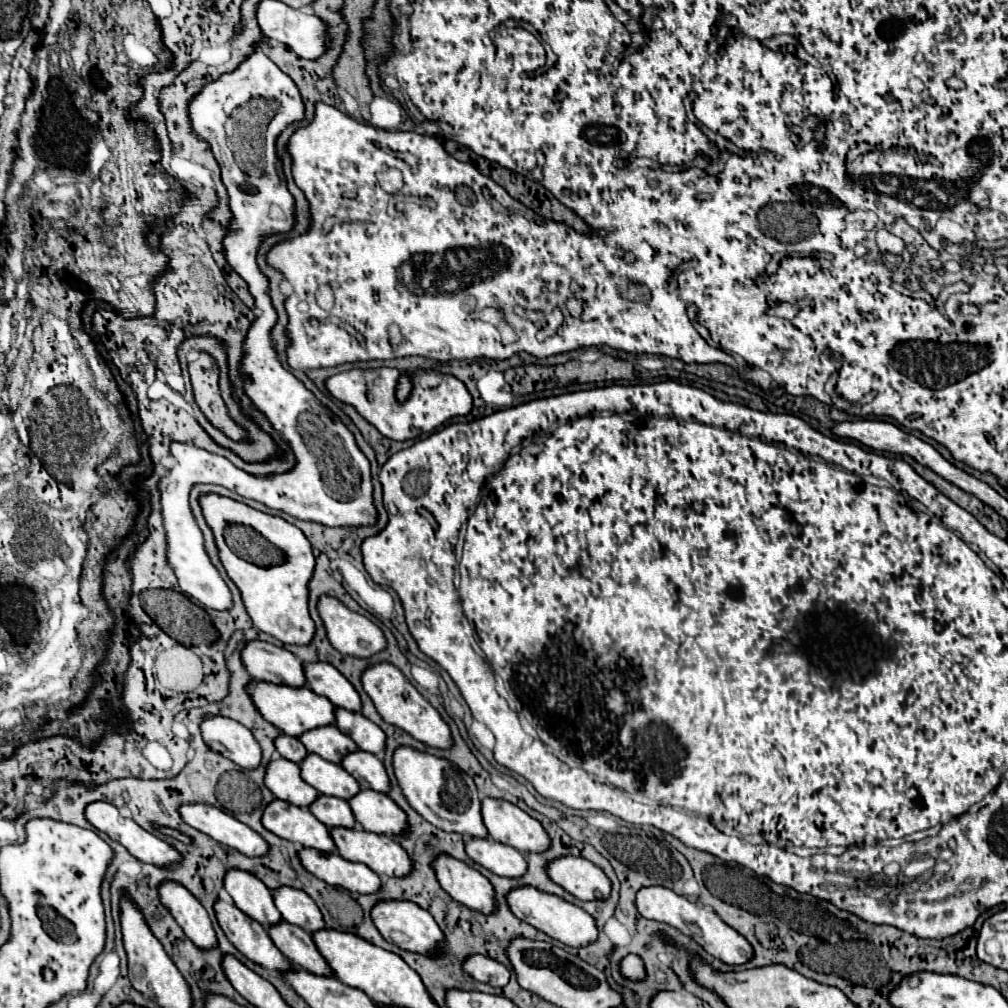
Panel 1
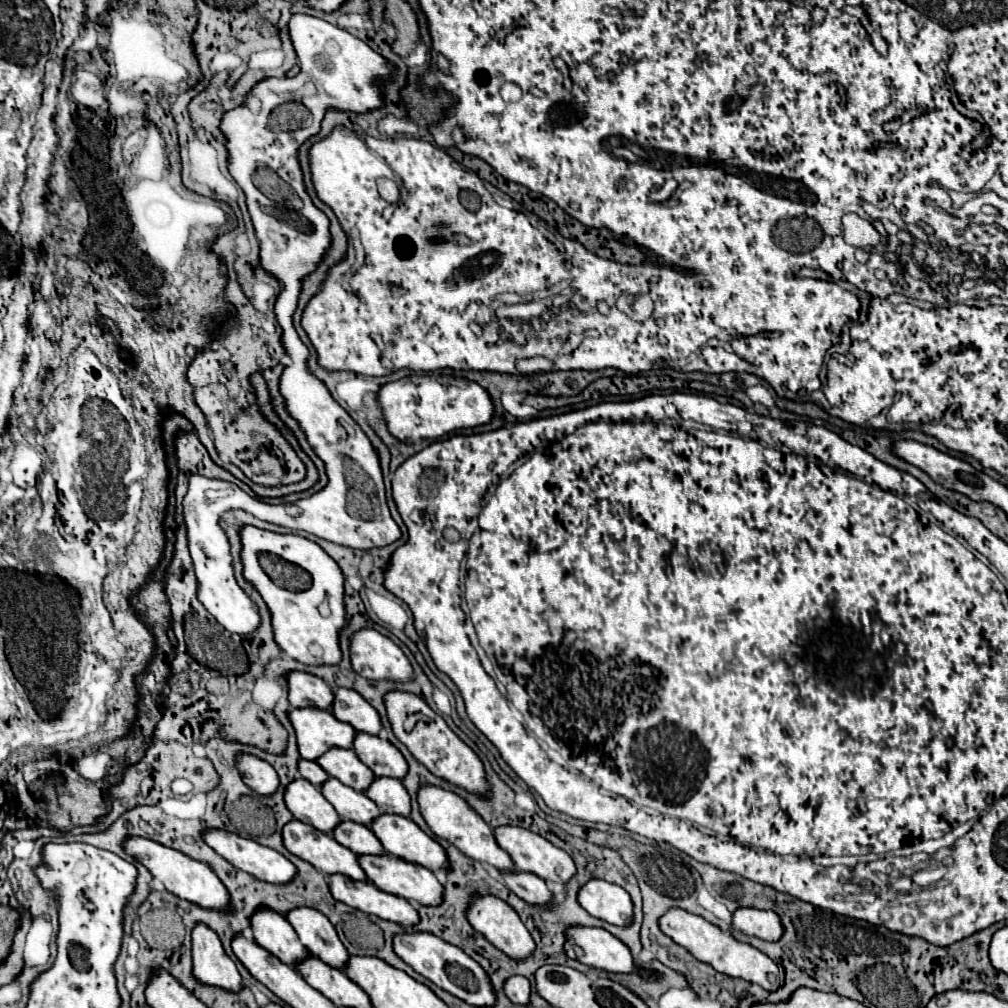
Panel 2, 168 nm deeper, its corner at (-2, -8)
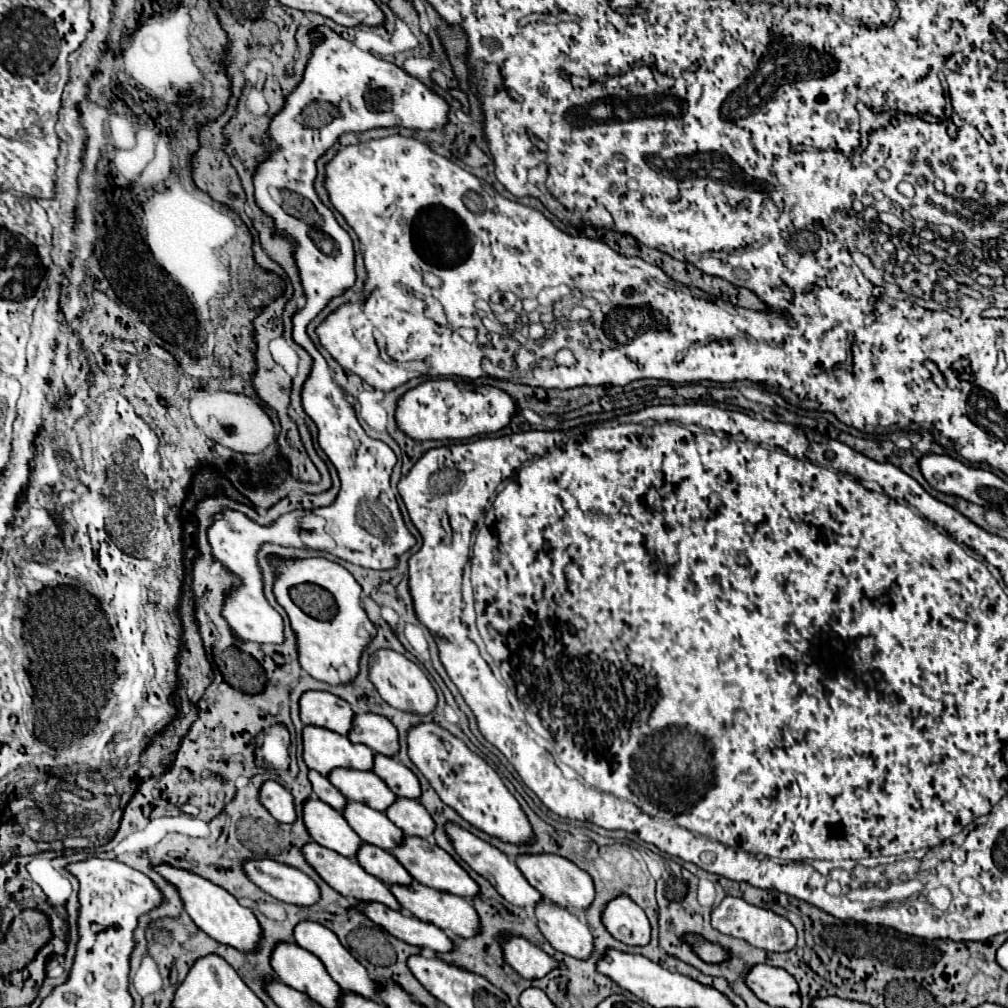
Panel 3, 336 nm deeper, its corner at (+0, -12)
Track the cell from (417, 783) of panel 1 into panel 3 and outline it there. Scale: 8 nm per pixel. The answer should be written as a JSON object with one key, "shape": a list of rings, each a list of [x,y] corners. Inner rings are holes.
{"shape":[[[447,821],[447,823],[445,823],[445,833],[447,833],[447,837],[451,839],[451,843],[453,843],[457,855],[459,855],[473,871],[477,871],[481,877],[485,877],[485,879],[503,895],[503,899],[507,899],[507,901],[513,903],[513,905],[521,905],[521,907],[523,907],[523,905],[533,907],[535,901],[541,899],[541,893],[539,893],[535,887],[529,885],[529,881],[523,877],[523,873],[517,869],[517,865],[515,865],[505,853],[501,853],[497,847],[493,847],[493,845],[487,843],[487,841],[483,841],[481,837],[475,837],[471,831],[463,829],[461,825],[457,825],[457,823],[453,823],[453,821]]]}

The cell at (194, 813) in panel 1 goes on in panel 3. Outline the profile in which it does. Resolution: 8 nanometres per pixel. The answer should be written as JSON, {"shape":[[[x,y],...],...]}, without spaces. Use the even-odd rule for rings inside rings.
{"shape":[[[247,859],[243,871],[259,889],[283,903],[313,905],[319,899],[319,889],[311,877],[275,859]]]}

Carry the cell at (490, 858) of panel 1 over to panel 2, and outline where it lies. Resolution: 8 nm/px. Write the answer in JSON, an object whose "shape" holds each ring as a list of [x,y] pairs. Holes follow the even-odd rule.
{"shape":[[[501,873],[505,879],[505,885],[523,901],[527,901],[529,905],[551,905],[553,903],[553,893],[549,891],[549,887],[545,885],[543,879],[539,879],[537,875],[531,873]]]}

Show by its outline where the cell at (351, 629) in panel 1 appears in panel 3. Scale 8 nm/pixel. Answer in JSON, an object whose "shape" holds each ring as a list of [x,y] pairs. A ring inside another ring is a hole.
{"shape":[[[379,649],[369,657],[369,681],[375,685],[377,693],[395,709],[413,713],[429,713],[435,709],[437,695],[425,673],[413,661],[393,649]]]}

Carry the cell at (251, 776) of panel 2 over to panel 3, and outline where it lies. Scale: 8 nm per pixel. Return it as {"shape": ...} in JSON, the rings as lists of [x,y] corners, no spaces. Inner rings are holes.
{"shape":[[[265,781],[259,789],[259,801],[261,805],[277,819],[283,823],[295,821],[295,807],[293,807],[293,797],[291,793],[281,787],[277,781]]]}

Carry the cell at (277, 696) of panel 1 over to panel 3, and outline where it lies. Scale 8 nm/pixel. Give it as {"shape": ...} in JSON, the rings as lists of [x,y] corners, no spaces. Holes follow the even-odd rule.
{"shape":[[[303,727],[303,761],[309,769],[319,771],[321,775],[329,775],[333,767],[351,767],[361,771],[371,771],[373,751],[363,743],[349,743],[347,737],[315,727]]]}

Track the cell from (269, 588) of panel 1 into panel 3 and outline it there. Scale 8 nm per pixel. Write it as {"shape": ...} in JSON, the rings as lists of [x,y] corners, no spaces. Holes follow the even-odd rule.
{"shape":[[[269,555],[269,563],[275,573],[273,593],[277,603],[285,609],[291,621],[291,629],[297,637],[297,653],[299,653],[299,665],[315,679],[325,681],[329,685],[343,685],[351,683],[359,671],[359,657],[363,647],[371,641],[375,635],[373,623],[367,619],[365,609],[361,605],[361,587],[353,579],[353,575],[341,567],[339,563],[321,559],[321,557],[309,557],[309,559],[283,559]],[[295,581],[315,581],[315,585],[323,585],[323,589],[331,591],[335,597],[337,613],[331,621],[315,621],[313,617],[307,617],[301,609],[295,609],[291,605],[291,599],[287,597],[287,585],[295,585]]]}

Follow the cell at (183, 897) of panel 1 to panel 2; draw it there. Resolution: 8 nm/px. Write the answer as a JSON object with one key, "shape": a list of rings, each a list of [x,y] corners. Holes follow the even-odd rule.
{"shape":[[[195,925],[193,929],[193,977],[201,985],[221,987],[231,993],[243,989],[243,979],[235,963],[223,951],[223,945],[207,925]]]}

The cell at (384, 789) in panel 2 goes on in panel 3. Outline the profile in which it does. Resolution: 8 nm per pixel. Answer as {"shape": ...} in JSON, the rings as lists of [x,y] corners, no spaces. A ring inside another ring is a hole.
{"shape":[[[397,797],[387,809],[385,815],[399,825],[399,829],[405,835],[415,835],[415,837],[429,837],[433,833],[433,819],[425,811],[425,807],[417,799],[407,799],[407,797]]]}

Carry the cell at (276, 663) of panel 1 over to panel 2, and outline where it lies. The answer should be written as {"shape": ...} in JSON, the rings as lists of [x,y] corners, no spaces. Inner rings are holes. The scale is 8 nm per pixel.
{"shape":[[[289,673],[289,701],[291,707],[303,709],[303,707],[315,707],[315,709],[327,709],[333,707],[333,689],[319,677],[309,673]]]}

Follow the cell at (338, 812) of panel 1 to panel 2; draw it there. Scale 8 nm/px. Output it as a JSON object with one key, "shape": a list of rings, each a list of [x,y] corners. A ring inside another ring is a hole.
{"shape":[[[343,821],[333,831],[333,837],[359,857],[363,857],[363,855],[387,855],[387,851],[383,849],[383,845],[375,837],[375,833],[365,825],[359,825],[353,821]]]}

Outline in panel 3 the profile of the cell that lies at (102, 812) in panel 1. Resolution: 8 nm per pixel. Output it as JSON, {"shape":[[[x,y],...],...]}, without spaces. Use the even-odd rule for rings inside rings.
{"shape":[[[157,863],[157,865],[153,865],[153,869],[177,889],[187,915],[195,921],[195,925],[201,931],[211,935],[215,941],[231,945],[231,947],[241,949],[241,951],[253,951],[257,947],[257,941],[261,937],[259,921],[255,919],[253,911],[239,905],[239,901],[229,891],[225,891],[223,887],[211,883],[209,879],[205,879],[205,877],[201,877],[197,873],[175,867],[171,863]]]}

